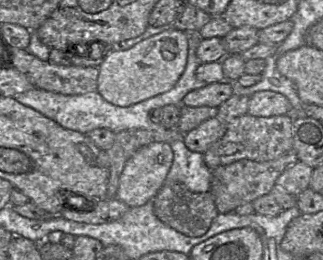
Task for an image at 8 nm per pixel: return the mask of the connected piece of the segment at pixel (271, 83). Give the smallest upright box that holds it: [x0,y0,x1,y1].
[231,56,304,109]

